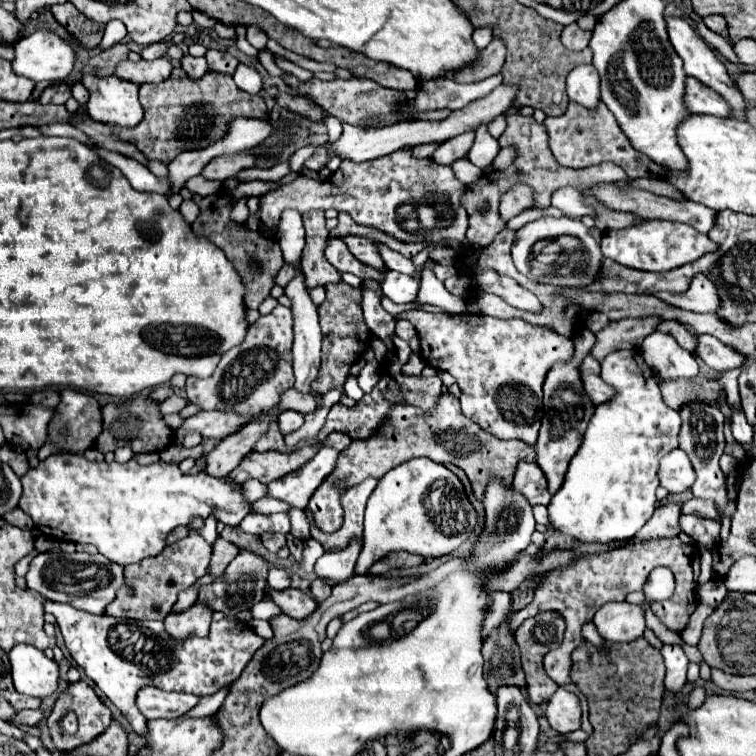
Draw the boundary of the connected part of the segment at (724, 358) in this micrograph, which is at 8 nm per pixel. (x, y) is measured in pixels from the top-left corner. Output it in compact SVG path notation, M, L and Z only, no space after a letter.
M695 335L695 339L697 339L695 357L703 359L713 371L735 369L745 361L745 357L741 353L723 345L719 339L715 339L711 335Z

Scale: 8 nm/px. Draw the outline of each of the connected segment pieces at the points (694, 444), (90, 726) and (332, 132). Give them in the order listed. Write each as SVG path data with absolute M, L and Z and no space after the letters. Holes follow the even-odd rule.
M701 401L683 405L683 409L679 409L679 415L683 419L681 431L679 431L679 447L691 457L693 469L697 473L697 479L695 479L691 491L695 497L713 499L715 507L719 511L719 519L723 519L723 517L731 519L735 515L735 501L729 499L727 479L719 467L719 457L723 455L723 449L725 449L725 435L723 435L725 415L721 413L721 409L717 405L703 405Z
M85 681L69 683L67 689L59 695L59 699L53 703L53 709L51 709L49 717L47 717L49 735L51 735L51 739L53 739L53 743L55 743L55 747L57 747L59 751L73 751L73 749L77 749L79 745L89 743L91 739L95 739L97 735L101 735L101 733L109 727L109 723L111 723L111 711L109 711L109 707L97 697L97 693L93 691L93 687L89 687ZM65 709L73 709L75 715L77 715L77 719L79 719L79 729L77 729L77 733L73 733L73 735L65 735L65 733L61 733L59 727L57 727L57 721L59 721L59 717L61 717L61 713L63 713Z
M323 111L323 115L327 115L327 119L321 119L329 131L329 141L333 141L337 137L337 133L343 133L341 129L341 121L337 117L331 117L327 111Z

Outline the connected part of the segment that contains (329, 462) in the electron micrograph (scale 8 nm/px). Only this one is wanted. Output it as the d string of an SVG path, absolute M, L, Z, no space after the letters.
M321 445L319 453L299 471L293 471L281 479L271 481L267 485L267 497L275 497L291 507L305 509L313 491L333 471L335 461L337 461L337 449Z

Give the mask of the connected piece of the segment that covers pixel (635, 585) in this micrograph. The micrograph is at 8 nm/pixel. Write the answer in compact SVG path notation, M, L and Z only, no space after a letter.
M675 537L675 539L659 539L659 541L649 541L649 543L639 541L639 543L615 549L615 551L581 557L571 567L553 569L539 579L537 589L533 593L533 601L527 607L523 607L521 611L511 609L511 593L493 591L491 593L491 609L487 609L487 617L483 619L483 641L491 635L491 631L499 629L503 625L503 621L507 621L507 617L511 617L511 625L507 625L507 629L511 629L511 633L515 633L515 629L525 621L525 617L533 617L533 615L549 611L549 609L559 611L566 624L563 642L559 645L558 650L551 650L545 655L543 668L559 687L565 687L567 683L571 683L571 679L569 679L571 651L583 641L581 625L585 621L593 619L595 611L601 605L609 603L609 601L625 601L627 593L639 591L641 585L645 583L647 575L651 573L651 569L657 565L665 565L665 567L673 569L677 587L675 587L675 593L671 599L653 603L651 609L667 629L681 633L697 607L695 587L697 587L697 577L699 577L699 549L693 545L681 543Z

